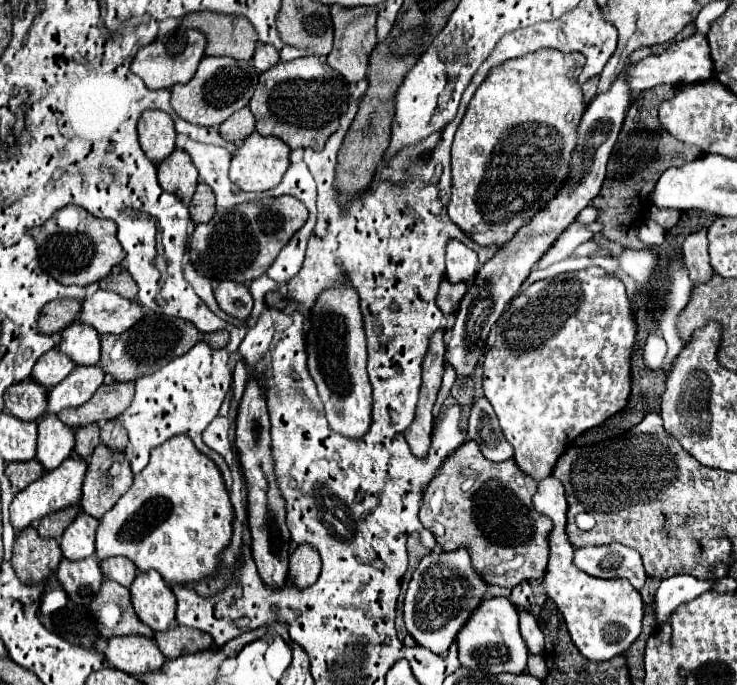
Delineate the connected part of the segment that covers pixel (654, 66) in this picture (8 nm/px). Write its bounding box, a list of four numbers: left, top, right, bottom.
[629,33,713,91]

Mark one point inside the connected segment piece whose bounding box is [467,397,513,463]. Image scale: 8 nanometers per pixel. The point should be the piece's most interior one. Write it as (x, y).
(484, 429)

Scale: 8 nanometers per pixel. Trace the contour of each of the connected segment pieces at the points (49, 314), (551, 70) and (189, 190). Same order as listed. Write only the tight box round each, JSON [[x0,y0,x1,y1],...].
[[39,299,81,335],[447,49,587,249],[157,149,197,199]]

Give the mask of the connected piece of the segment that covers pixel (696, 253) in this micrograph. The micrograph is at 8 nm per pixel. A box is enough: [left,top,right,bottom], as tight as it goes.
[683,231,713,283]

